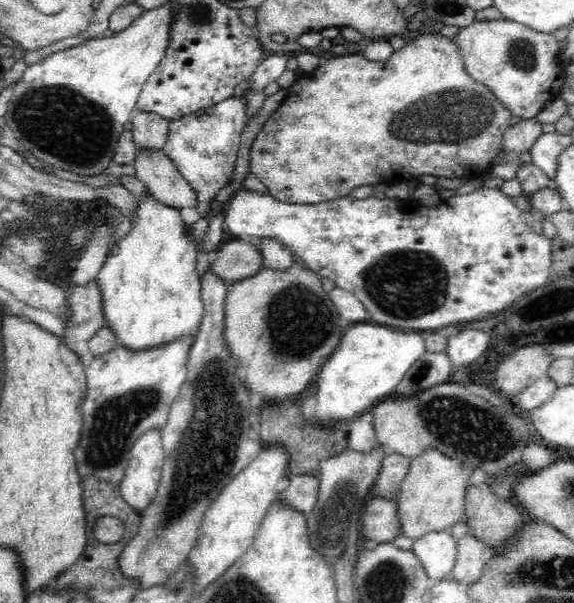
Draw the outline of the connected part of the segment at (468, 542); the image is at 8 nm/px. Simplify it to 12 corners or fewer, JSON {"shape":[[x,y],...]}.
{"shape":[[470,533],[456,540],[453,579],[473,585],[483,577],[483,545]]}

